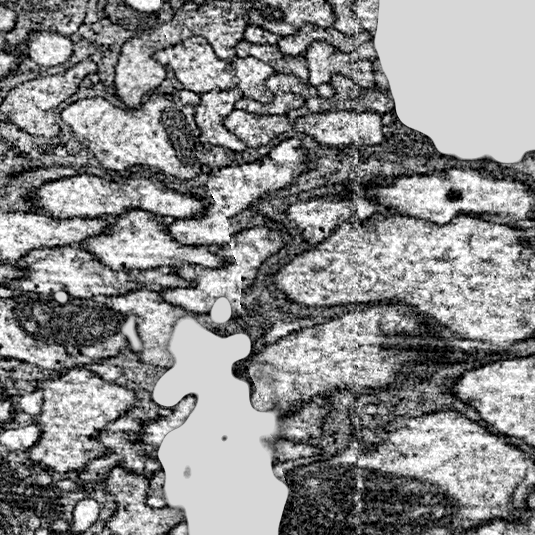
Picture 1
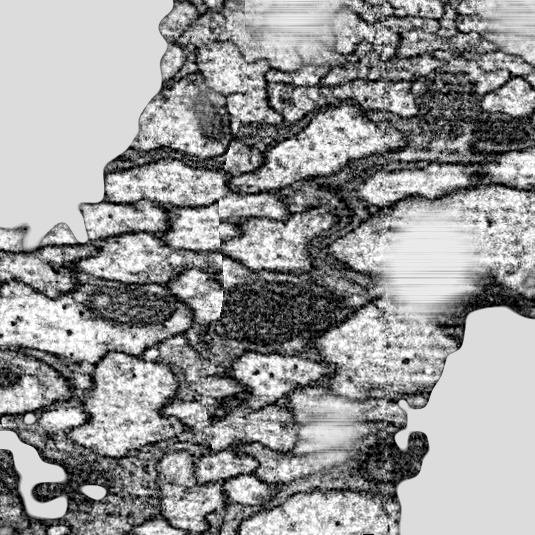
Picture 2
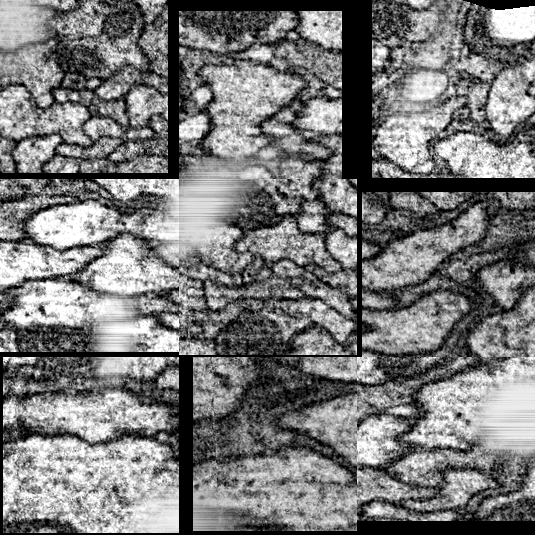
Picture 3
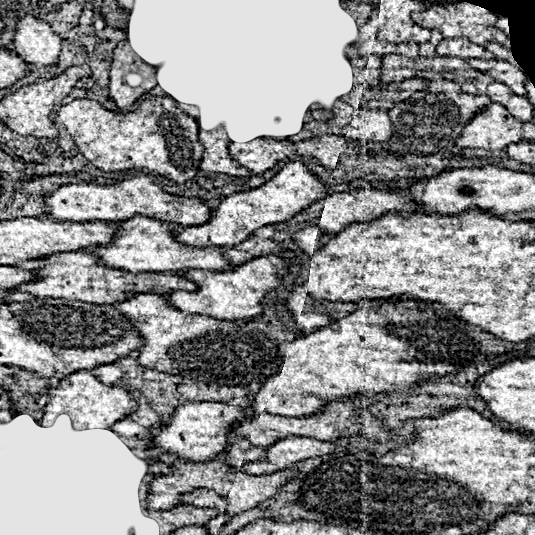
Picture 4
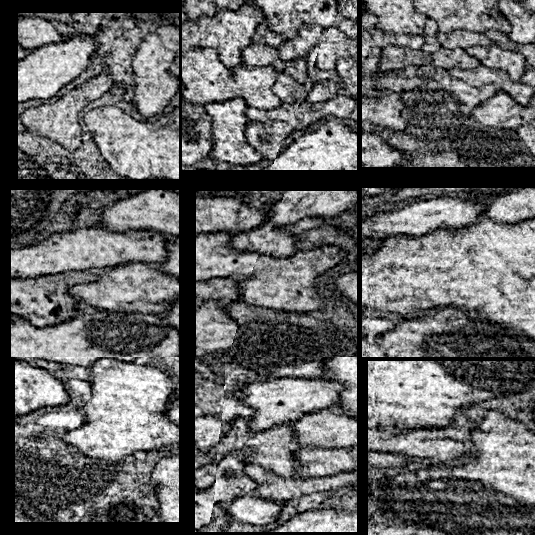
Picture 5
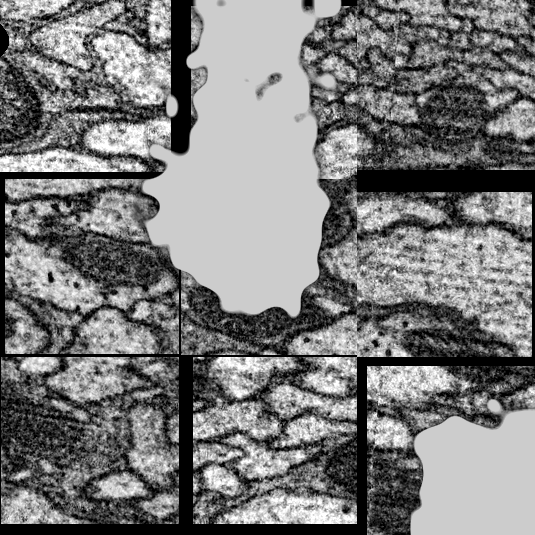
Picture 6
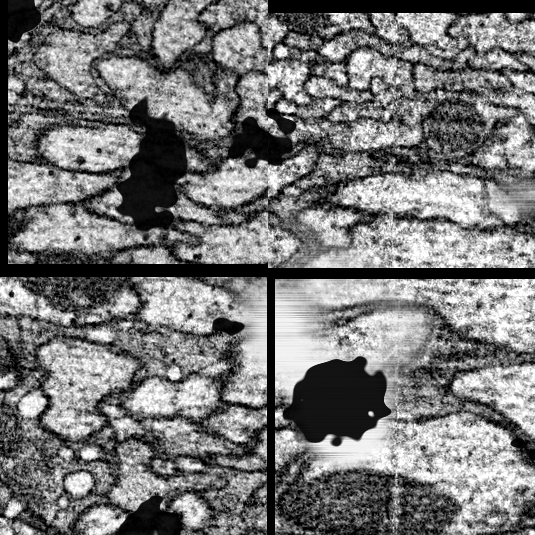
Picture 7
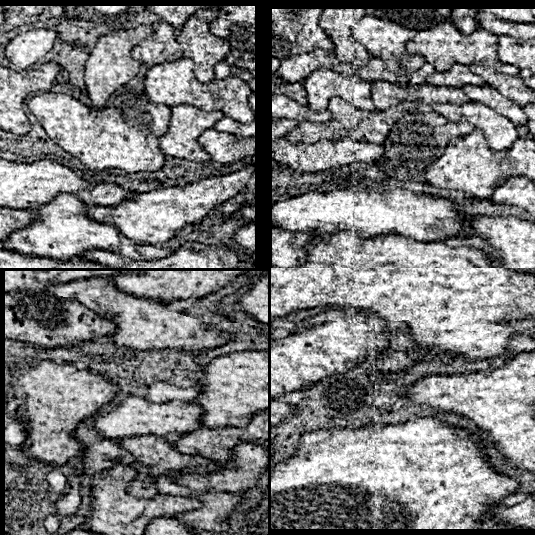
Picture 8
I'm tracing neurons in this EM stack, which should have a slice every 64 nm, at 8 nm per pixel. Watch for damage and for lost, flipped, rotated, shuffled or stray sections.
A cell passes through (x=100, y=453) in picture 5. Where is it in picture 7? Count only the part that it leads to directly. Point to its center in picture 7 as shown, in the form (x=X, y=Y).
(x=80, y=374)

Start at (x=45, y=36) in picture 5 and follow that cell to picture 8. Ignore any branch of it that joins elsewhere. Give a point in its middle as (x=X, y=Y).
(x=30, y=48)

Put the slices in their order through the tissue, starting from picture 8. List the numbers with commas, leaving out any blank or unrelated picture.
8, 7, 3, 1, 4, 6, 2, 5

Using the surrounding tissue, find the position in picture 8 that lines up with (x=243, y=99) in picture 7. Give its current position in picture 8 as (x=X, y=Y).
(x=178, y=133)

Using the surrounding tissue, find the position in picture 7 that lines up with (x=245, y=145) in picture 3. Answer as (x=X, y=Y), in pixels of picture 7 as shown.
(x=88, y=424)

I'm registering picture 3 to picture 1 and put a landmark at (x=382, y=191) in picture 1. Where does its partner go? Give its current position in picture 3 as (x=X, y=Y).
(x=40, y=410)

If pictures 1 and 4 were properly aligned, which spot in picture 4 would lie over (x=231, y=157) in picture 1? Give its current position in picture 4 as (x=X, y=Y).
(x=229, y=183)

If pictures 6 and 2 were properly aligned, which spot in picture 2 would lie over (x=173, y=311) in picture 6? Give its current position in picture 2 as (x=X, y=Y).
(x=179, y=348)

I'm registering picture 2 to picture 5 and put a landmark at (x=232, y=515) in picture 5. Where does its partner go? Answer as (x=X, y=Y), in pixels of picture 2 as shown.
(x=239, y=494)

